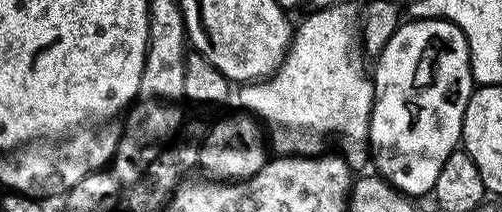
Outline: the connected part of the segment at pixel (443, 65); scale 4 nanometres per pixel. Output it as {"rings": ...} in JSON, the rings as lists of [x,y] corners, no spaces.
{"rings":[[[410,18],[391,33],[391,41],[387,41],[383,53],[376,56],[375,63],[377,68],[371,71],[373,112],[367,125],[372,166],[376,174],[404,195],[428,196],[435,185],[435,177],[439,177],[439,169],[443,169],[443,161],[458,150],[467,101],[475,90],[469,68],[467,37],[463,37],[460,29],[446,19]]]}

